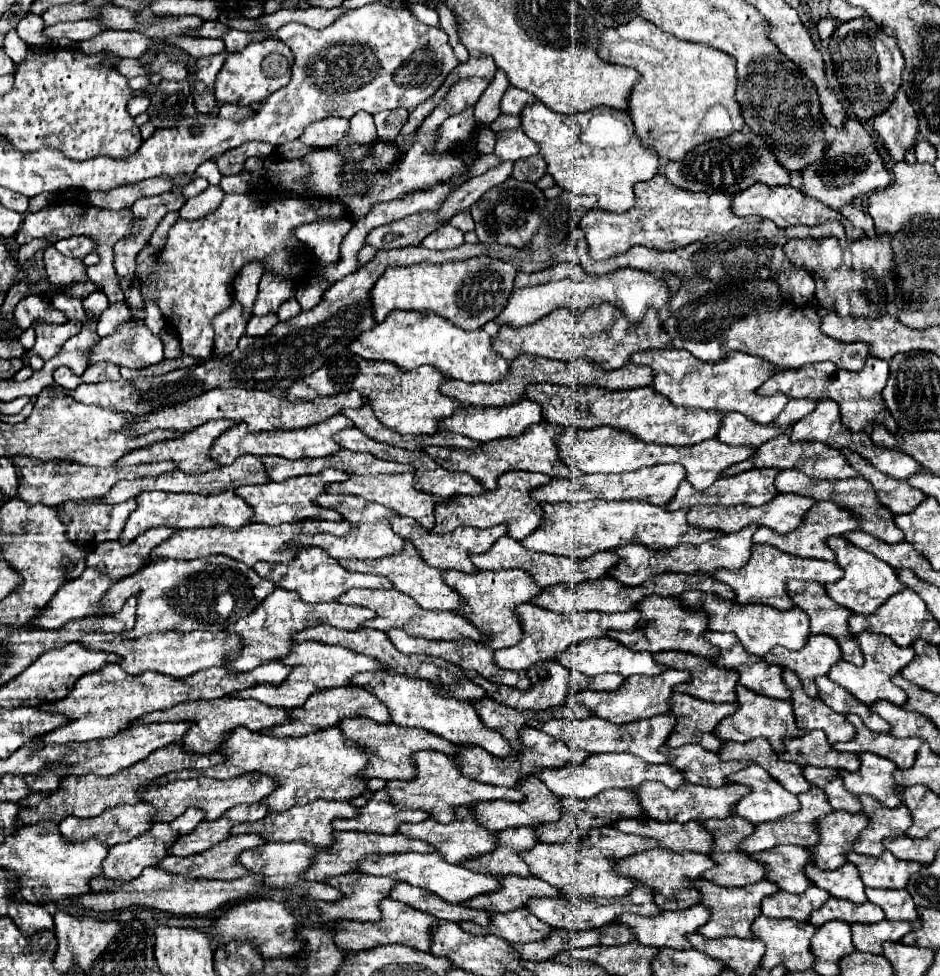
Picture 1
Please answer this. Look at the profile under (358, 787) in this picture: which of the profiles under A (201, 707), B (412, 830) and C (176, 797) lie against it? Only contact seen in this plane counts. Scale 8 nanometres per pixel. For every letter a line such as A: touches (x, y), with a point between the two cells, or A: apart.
A: touches (237, 728)
B: apart
C: touches (227, 778)

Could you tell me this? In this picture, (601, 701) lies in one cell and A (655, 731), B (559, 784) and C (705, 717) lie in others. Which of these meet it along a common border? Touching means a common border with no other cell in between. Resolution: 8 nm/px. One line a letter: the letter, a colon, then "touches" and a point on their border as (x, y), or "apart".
A: touches (630, 721)
B: apart
C: touches (671, 701)

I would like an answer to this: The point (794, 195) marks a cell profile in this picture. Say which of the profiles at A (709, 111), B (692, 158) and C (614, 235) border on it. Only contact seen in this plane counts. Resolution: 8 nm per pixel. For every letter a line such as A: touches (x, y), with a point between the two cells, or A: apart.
A: apart
B: touches (761, 183)
C: touches (733, 210)

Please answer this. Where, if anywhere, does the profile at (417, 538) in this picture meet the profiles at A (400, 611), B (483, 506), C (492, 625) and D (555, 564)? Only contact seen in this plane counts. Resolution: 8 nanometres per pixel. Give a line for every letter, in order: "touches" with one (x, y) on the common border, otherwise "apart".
A: apart
B: touches (473, 526)
C: touches (460, 571)
D: touches (483, 552)

